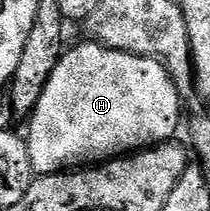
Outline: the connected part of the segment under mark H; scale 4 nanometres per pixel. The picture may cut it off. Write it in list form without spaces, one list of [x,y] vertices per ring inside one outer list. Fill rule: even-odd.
[[[94,41],[86,42],[77,44],[72,51],[70,48],[59,60],[45,85],[45,93],[41,93],[41,101],[37,101],[37,109],[29,116],[31,128],[25,131],[25,138],[36,176],[57,175],[80,165],[158,147],[160,143],[176,138],[181,95],[164,67],[144,55],[114,51]]]

